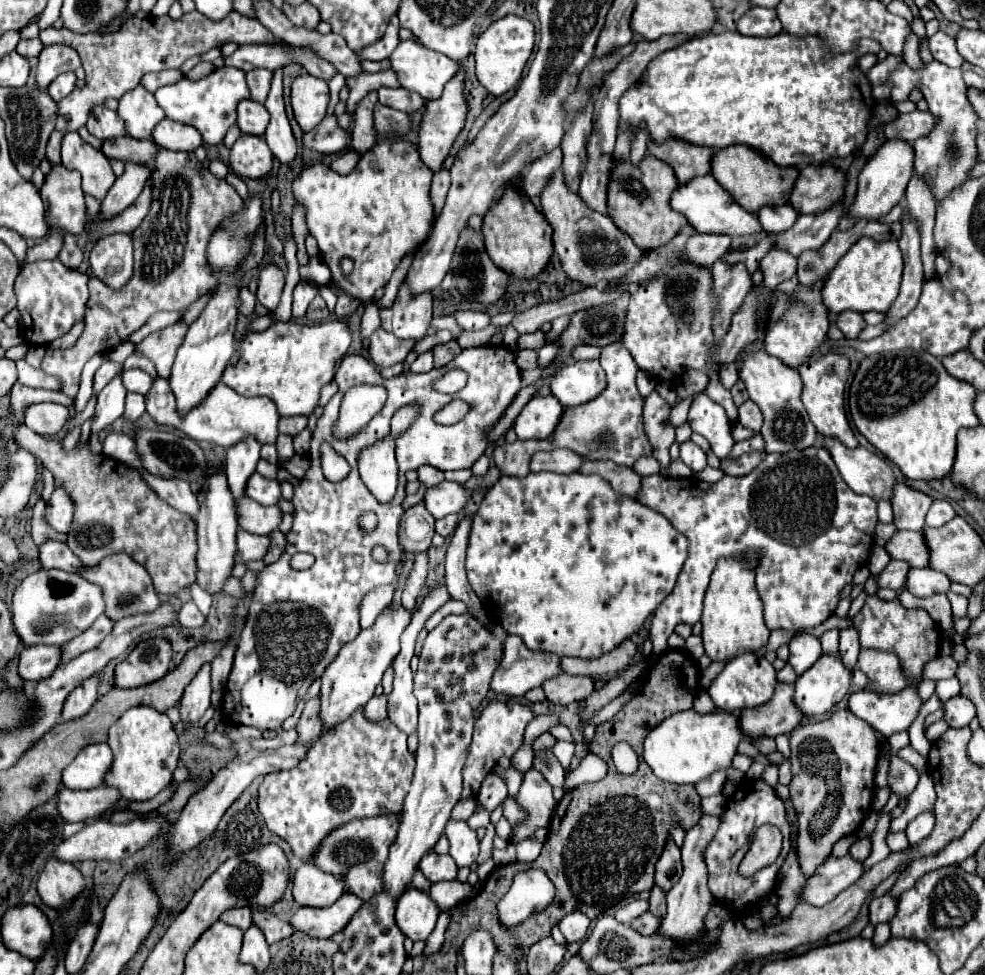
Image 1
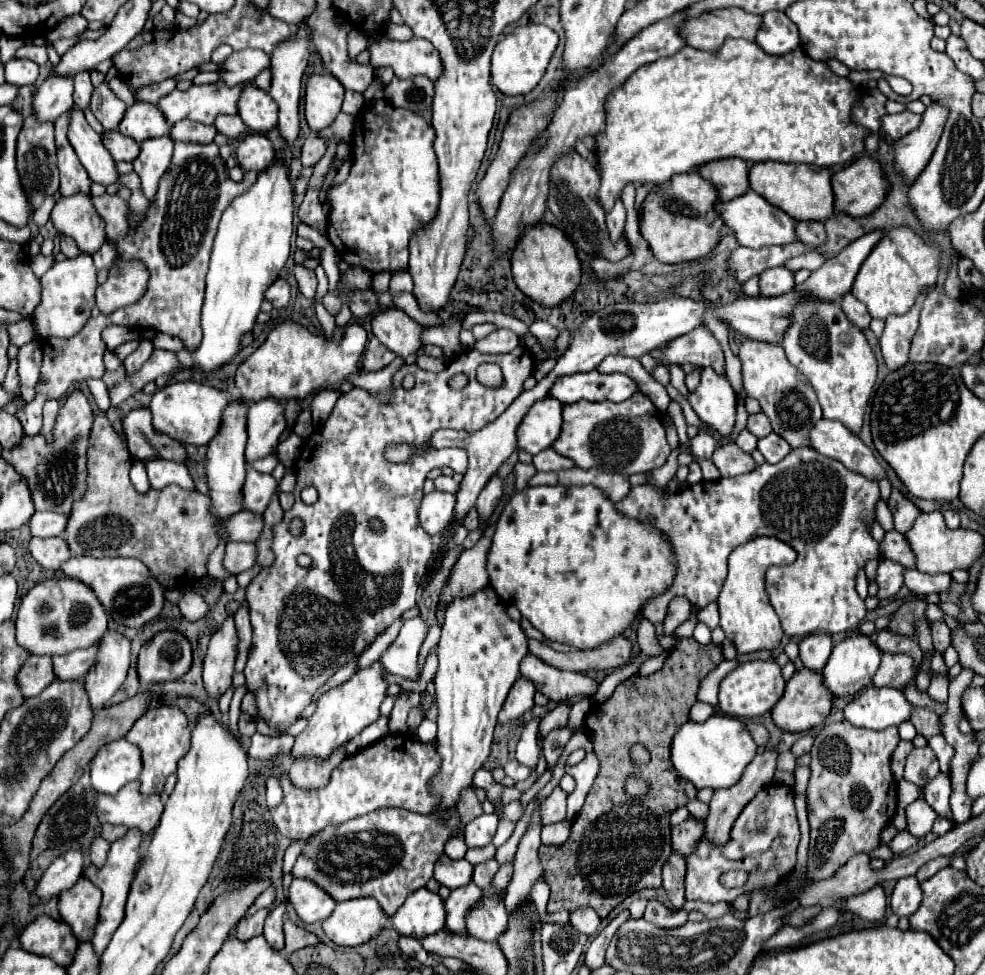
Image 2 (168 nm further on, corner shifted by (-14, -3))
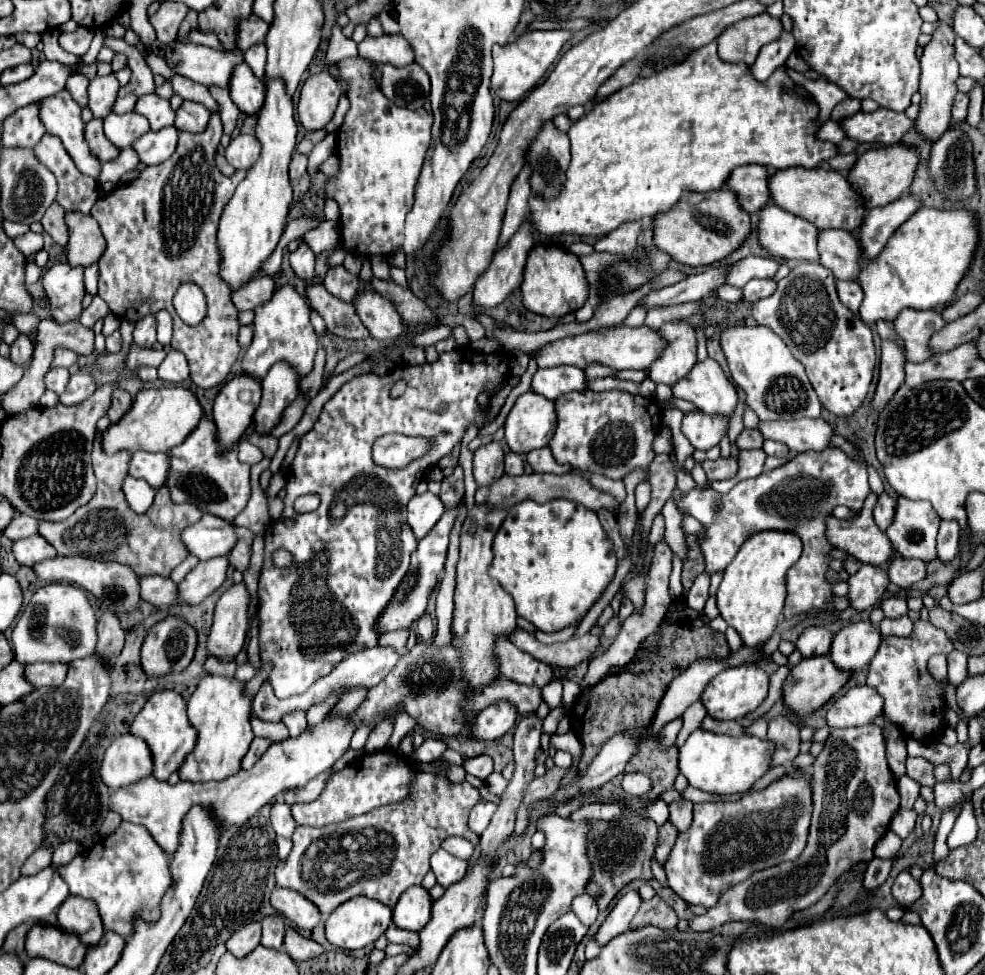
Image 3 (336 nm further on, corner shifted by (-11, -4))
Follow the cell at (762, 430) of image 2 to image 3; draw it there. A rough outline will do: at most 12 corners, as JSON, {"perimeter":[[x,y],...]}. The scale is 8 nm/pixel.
{"perimeter":[[757,427],[743,429],[739,449],[759,449],[763,435]]}

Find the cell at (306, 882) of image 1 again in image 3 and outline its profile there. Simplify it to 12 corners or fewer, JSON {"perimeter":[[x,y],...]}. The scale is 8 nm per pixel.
{"perimeter":[[275,887],[271,905],[301,929],[323,919],[319,907],[293,889]]}

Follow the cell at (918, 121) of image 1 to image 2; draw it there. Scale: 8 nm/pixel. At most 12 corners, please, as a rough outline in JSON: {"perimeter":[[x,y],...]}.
{"perimeter":[[908,110],[880,118],[880,130],[896,142],[922,120]]}

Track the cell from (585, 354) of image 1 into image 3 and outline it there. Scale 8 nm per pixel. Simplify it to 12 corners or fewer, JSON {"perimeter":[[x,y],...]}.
{"perimeter":[[593,363],[585,369],[589,379],[615,377],[617,371],[607,365]]}

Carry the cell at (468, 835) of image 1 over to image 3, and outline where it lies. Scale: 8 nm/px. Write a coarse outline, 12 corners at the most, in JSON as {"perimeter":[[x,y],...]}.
{"perimeter":[[477,803],[469,815],[469,829],[481,835],[497,811],[495,803]]}

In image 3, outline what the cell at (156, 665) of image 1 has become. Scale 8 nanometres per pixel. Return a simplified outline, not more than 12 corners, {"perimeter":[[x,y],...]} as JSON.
{"perimeter":[[179,617],[153,625],[141,647],[147,677],[185,671],[197,633]]}

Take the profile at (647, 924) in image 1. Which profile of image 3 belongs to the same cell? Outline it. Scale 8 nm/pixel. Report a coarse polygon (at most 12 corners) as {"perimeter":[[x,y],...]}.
{"perimeter":[[661,897],[639,907],[631,927],[675,929],[677,919]]}

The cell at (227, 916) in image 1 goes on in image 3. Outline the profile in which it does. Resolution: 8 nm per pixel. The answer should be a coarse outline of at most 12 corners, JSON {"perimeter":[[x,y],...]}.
{"perimeter":[[253,921],[227,939],[227,951],[245,957],[261,941],[261,923]]}

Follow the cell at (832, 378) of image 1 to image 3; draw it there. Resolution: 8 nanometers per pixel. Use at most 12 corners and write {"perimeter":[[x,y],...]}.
{"perimeter":[[799,263],[753,305],[803,363],[823,409],[849,417],[877,363],[829,269]]}

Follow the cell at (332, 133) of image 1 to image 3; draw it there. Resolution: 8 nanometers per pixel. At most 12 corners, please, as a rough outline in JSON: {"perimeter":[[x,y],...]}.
{"perimeter":[[295,153],[289,177],[299,179],[307,169],[307,155]]}

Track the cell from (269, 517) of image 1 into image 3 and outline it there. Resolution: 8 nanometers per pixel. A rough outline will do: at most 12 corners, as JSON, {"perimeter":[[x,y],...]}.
{"perimeter":[[207,513],[181,537],[205,561],[237,543],[233,521]]}

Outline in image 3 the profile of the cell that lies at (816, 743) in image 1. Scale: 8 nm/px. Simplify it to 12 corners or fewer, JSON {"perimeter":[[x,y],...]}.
{"perimeter":[[877,725],[831,729],[793,863],[755,871],[689,929],[783,927],[899,809]]}

